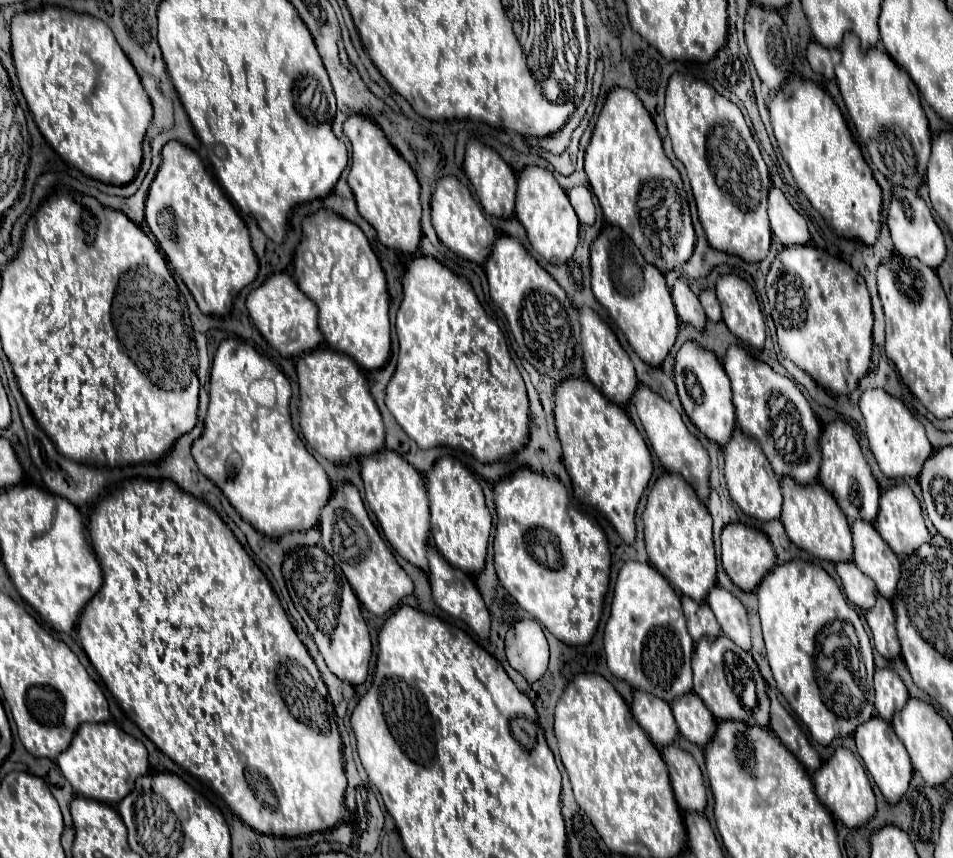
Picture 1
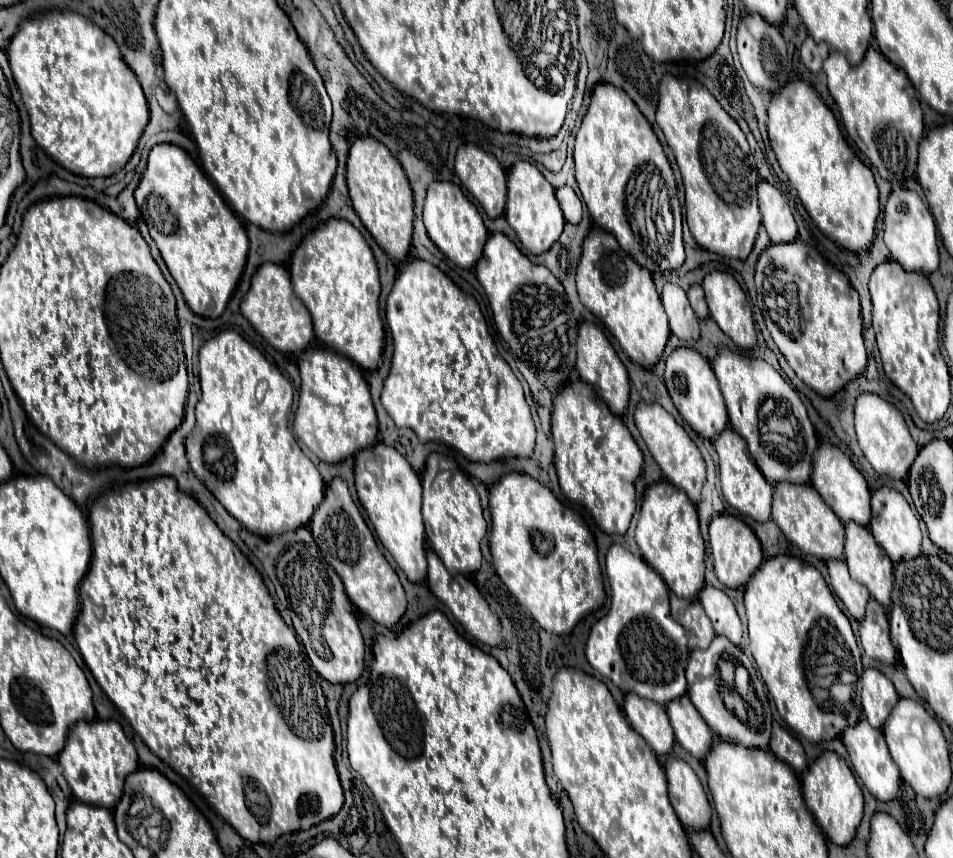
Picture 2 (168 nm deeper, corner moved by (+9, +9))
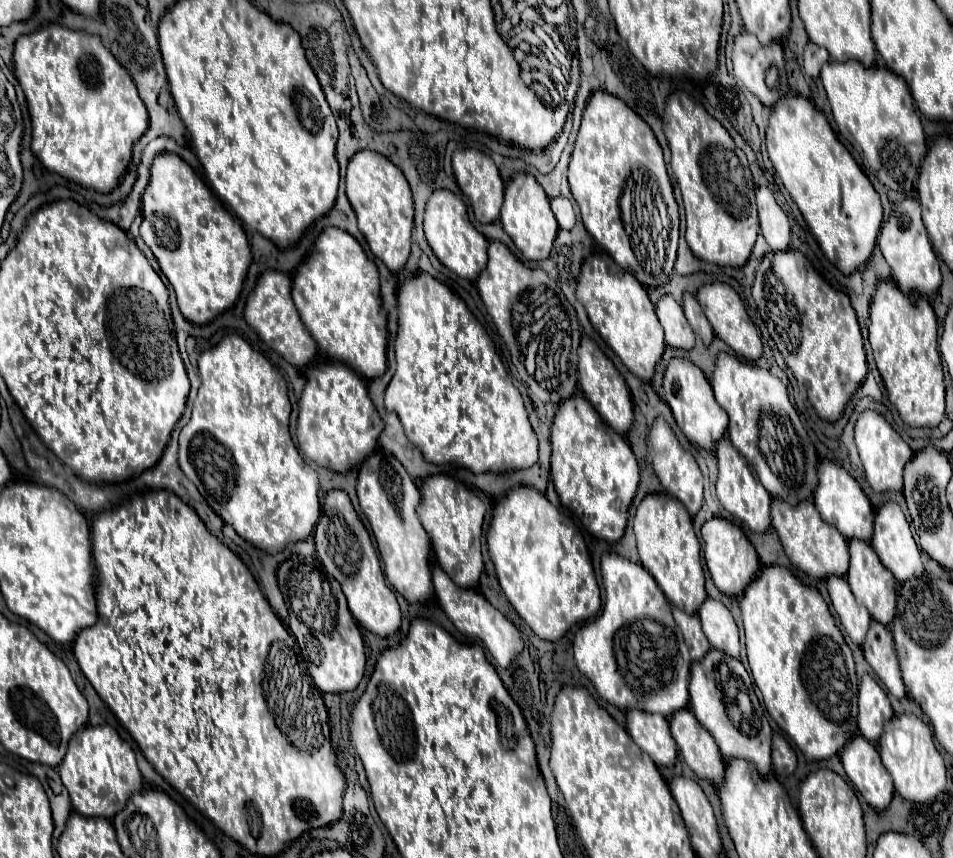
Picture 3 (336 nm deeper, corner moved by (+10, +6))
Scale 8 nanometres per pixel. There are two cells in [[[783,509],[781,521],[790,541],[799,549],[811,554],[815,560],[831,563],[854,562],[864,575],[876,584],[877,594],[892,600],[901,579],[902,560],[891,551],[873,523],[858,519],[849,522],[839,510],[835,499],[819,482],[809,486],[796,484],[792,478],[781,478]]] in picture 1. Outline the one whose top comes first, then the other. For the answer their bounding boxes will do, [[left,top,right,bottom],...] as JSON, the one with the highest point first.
[[781,478,853,563],[851,522,902,600]]

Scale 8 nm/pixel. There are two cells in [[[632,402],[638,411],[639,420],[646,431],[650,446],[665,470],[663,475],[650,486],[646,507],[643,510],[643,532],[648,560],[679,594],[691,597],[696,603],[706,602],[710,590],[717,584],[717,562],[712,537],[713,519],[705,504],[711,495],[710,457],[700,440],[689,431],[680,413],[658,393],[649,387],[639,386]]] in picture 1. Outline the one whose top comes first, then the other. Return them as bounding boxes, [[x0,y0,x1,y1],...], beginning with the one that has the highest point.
[[632,386,711,503],[643,472,717,603]]

